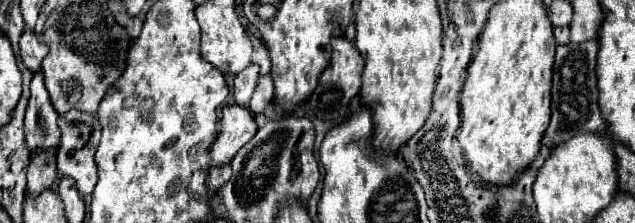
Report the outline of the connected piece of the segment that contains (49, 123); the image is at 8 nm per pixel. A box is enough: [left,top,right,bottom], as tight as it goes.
[25,70,61,154]

